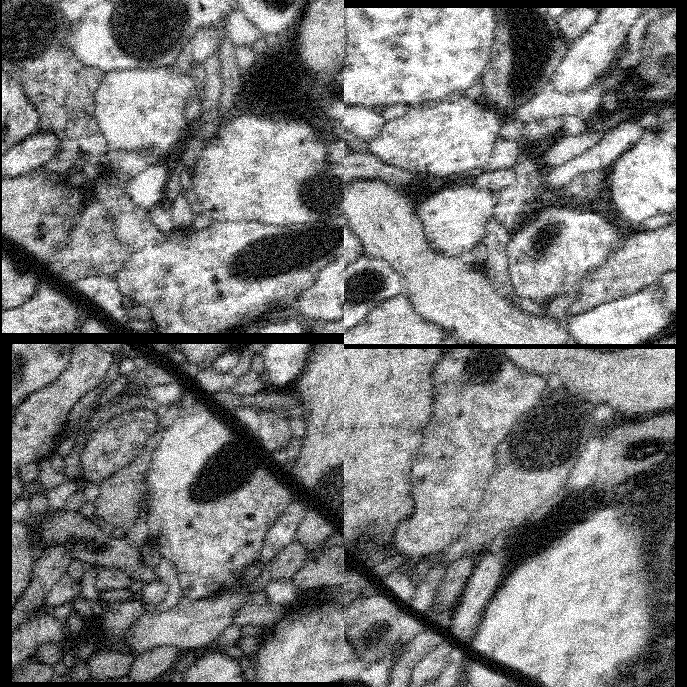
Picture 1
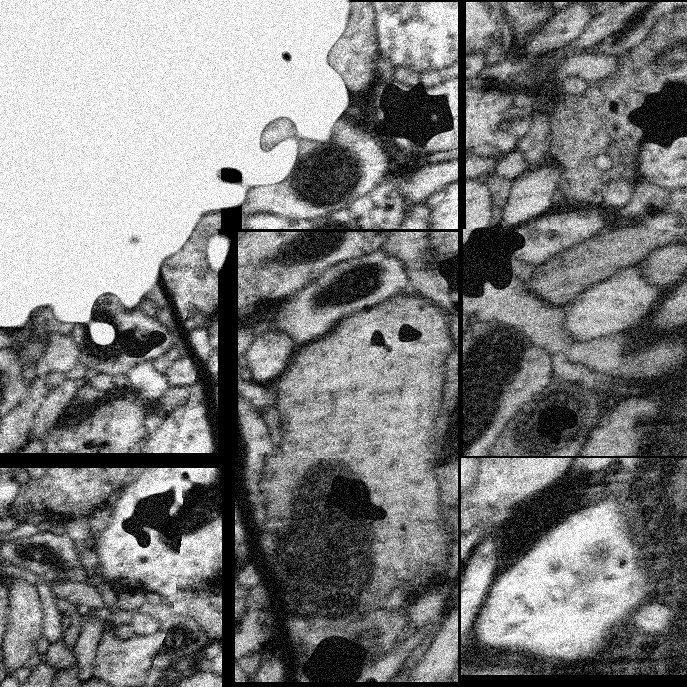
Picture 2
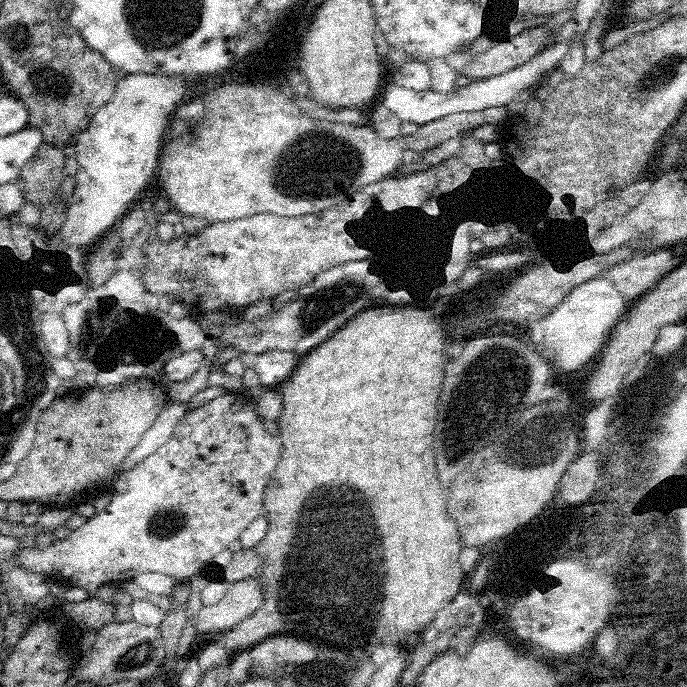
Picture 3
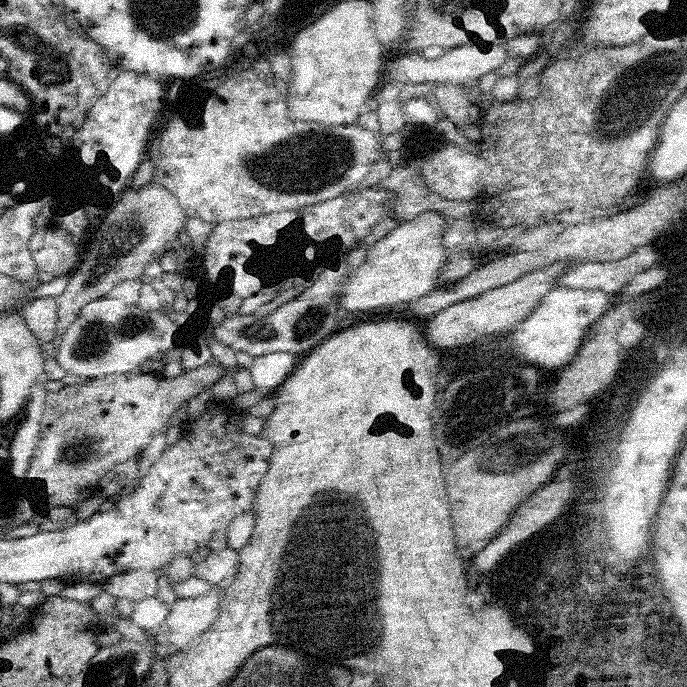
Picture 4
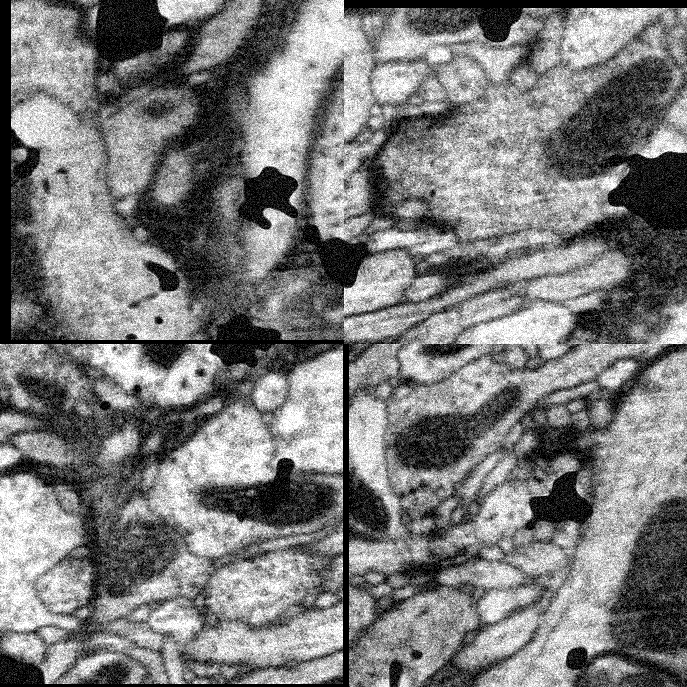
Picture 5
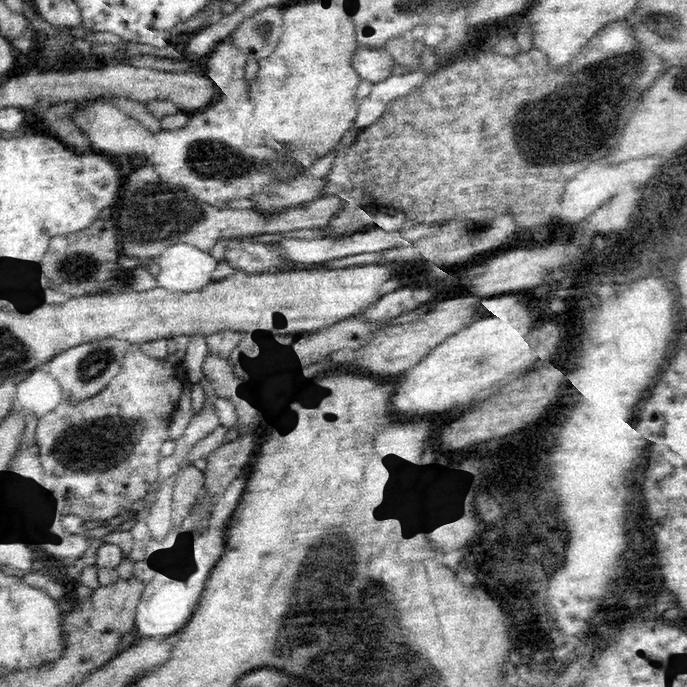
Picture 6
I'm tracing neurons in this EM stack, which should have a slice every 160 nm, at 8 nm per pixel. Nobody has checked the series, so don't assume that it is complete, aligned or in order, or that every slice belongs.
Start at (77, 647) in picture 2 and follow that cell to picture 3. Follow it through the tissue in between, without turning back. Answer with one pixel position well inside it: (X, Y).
(170, 515)

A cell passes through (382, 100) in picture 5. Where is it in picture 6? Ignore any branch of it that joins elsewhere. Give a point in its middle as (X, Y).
(372, 65)

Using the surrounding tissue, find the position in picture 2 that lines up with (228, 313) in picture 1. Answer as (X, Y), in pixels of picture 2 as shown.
(209, 304)

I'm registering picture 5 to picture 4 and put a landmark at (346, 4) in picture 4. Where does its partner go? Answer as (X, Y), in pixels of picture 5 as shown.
(346, 12)

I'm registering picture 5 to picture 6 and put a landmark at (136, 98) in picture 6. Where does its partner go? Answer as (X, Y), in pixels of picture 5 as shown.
(125, 430)

